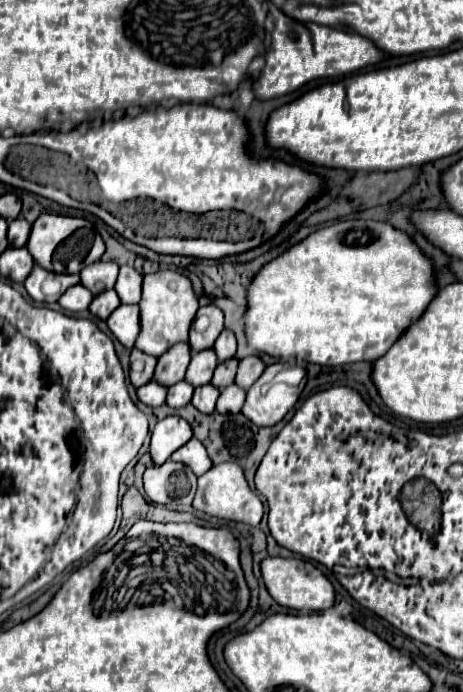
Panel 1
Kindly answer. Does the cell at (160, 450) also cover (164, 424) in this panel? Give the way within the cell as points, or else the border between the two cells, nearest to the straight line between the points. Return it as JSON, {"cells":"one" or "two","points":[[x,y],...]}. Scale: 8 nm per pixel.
{"cells":"one","points":[[160,437]]}

